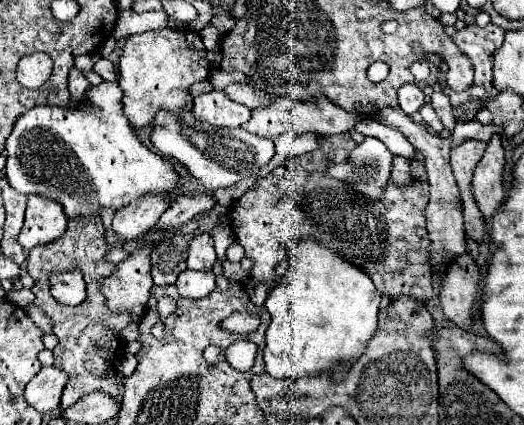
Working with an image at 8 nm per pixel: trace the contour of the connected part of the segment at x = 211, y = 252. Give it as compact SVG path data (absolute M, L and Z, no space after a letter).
M209 232L197 236L197 240L191 240L189 256L187 256L187 268L189 270L213 270L217 256L213 246L213 236Z

